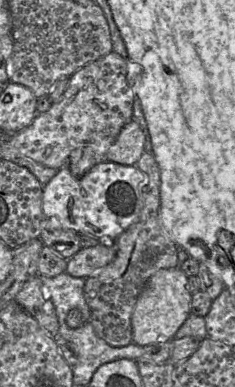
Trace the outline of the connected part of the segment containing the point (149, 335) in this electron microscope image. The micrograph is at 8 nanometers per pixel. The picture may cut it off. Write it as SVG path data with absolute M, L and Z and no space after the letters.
M179 267L157 271L149 278L137 298L131 317L132 342L140 346L148 346L172 341L177 330L191 314L191 298L188 277Z

